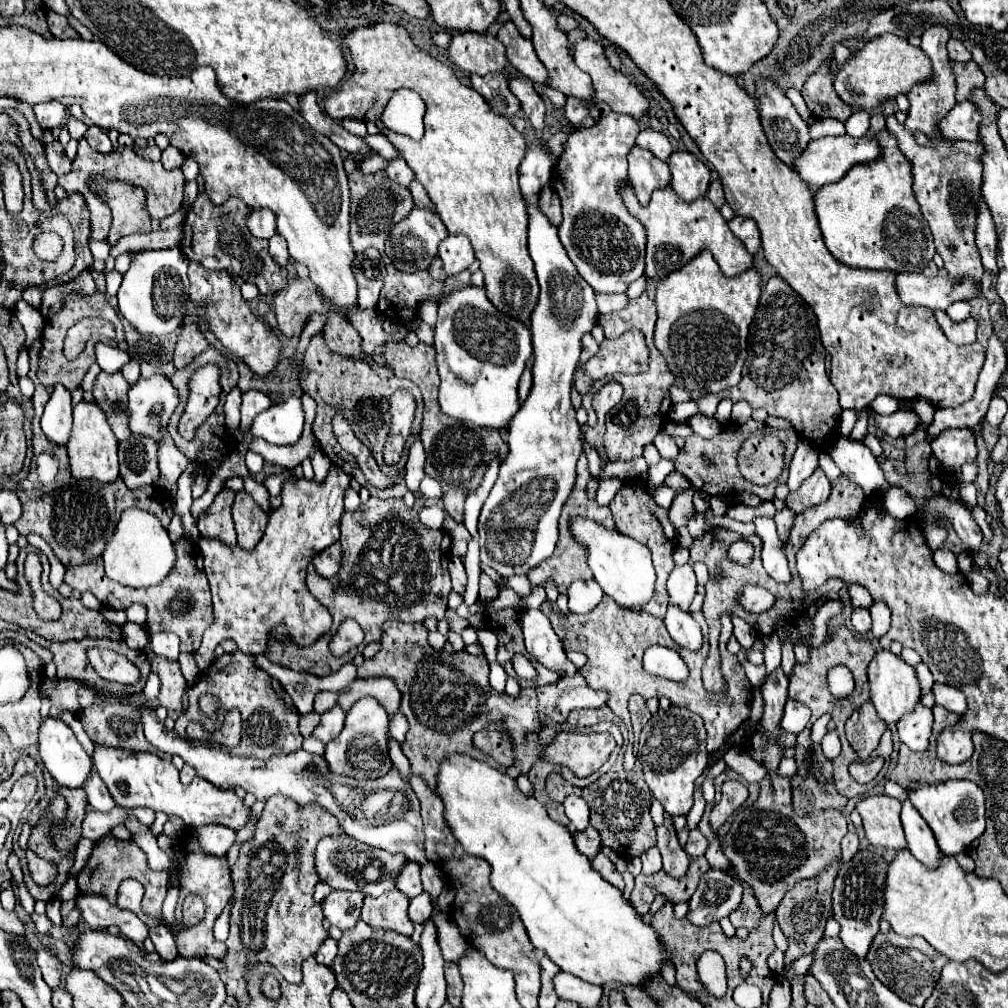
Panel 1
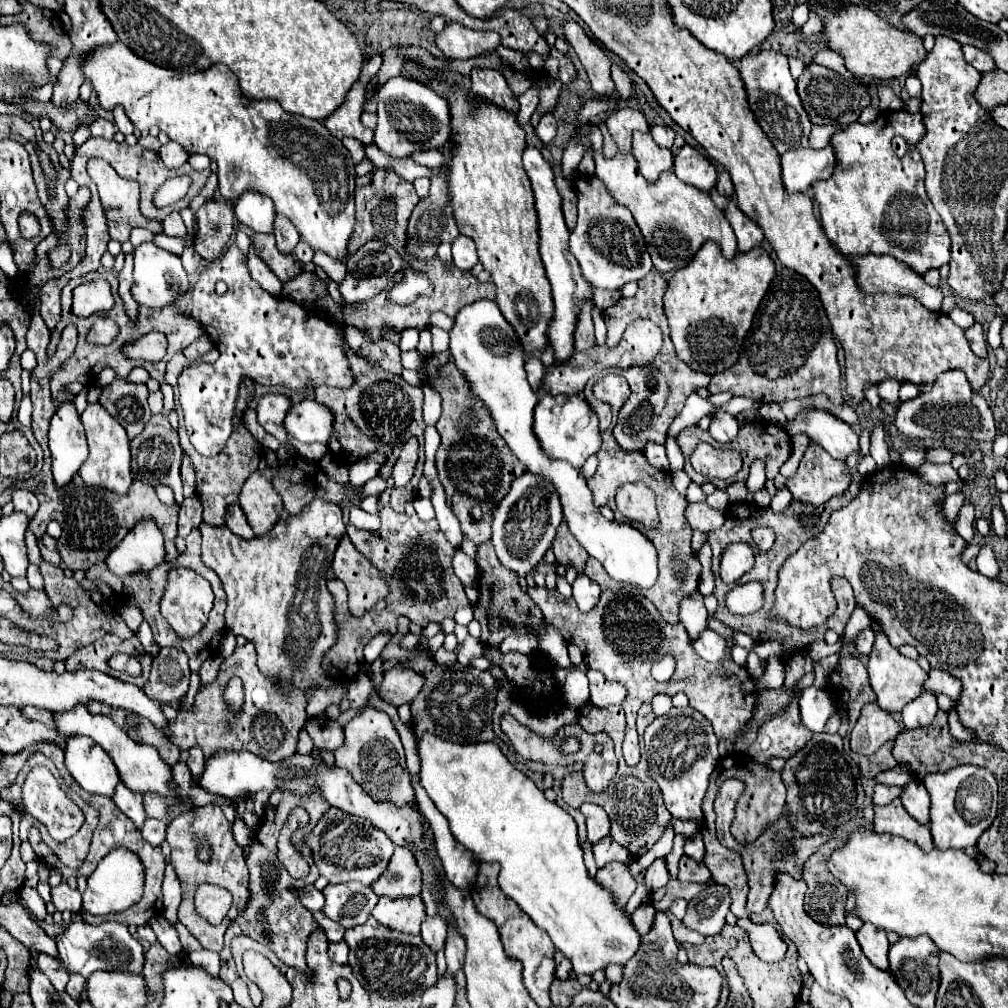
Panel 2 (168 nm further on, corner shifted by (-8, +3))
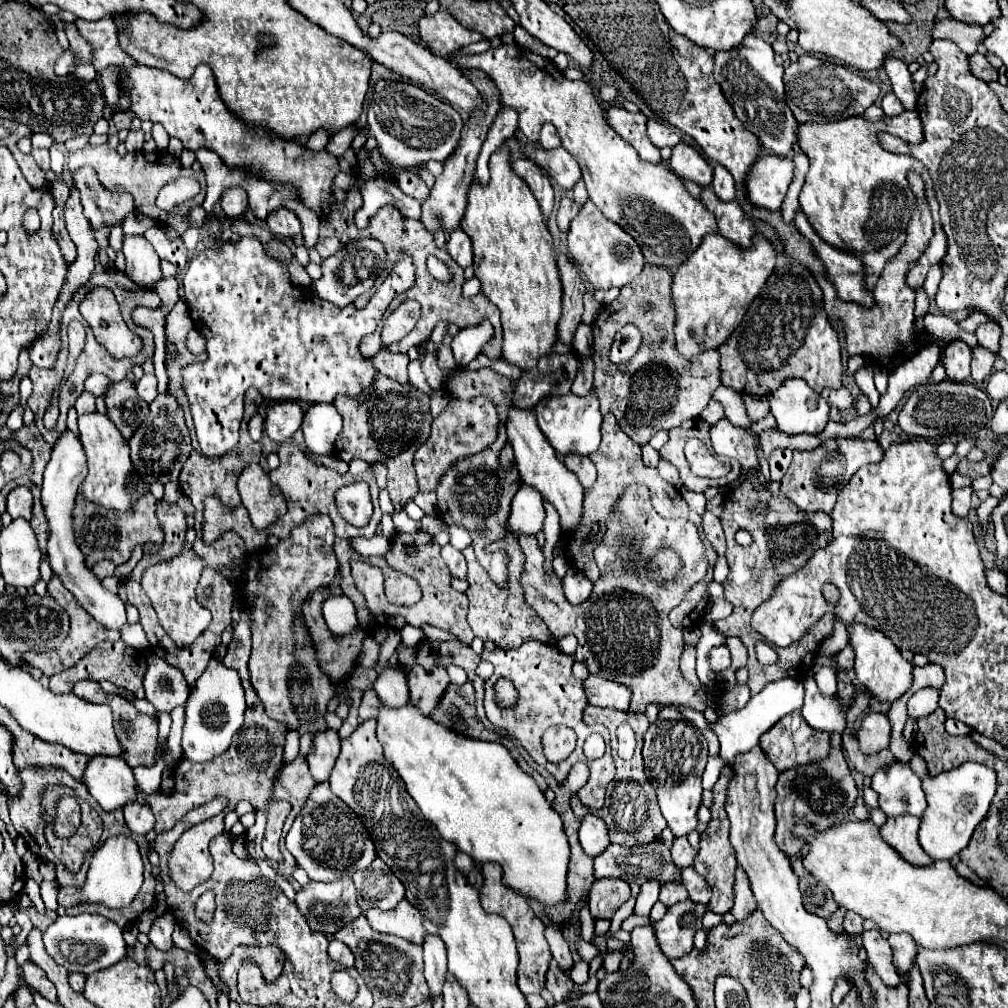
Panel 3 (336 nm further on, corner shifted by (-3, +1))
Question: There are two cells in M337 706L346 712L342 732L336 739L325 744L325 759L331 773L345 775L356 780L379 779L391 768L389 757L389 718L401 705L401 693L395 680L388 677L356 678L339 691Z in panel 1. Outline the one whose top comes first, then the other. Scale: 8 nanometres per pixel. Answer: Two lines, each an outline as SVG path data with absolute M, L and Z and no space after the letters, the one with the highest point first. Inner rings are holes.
M388 677L356 678L338 694L337 706L345 712L350 711L352 705L366 696L380 703L390 717L399 711L401 705L400 690L395 680Z
M366 696L352 705L346 712L342 732L336 739L325 744L325 759L331 773L345 775L356 780L379 779L384 777L391 768L389 757L389 718L380 703Z

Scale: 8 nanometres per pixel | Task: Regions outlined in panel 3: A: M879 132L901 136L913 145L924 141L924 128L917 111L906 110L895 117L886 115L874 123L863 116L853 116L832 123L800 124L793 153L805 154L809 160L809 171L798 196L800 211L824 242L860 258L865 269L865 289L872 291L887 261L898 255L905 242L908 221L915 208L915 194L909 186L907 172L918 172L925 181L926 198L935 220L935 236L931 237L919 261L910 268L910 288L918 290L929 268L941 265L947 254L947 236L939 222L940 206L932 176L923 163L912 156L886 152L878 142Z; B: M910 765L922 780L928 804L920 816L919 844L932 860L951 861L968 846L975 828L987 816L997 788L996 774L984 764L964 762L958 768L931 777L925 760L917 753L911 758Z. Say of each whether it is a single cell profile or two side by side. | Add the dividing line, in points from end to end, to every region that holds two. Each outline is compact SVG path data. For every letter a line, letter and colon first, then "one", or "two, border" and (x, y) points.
A: one
B: one

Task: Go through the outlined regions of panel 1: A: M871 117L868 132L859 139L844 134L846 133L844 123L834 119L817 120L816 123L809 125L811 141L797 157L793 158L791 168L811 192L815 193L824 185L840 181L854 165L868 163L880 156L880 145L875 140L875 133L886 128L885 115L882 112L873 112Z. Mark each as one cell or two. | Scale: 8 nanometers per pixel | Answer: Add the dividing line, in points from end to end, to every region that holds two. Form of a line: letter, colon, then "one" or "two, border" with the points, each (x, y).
A: two, border (844, 134), (824, 136), (811, 140)

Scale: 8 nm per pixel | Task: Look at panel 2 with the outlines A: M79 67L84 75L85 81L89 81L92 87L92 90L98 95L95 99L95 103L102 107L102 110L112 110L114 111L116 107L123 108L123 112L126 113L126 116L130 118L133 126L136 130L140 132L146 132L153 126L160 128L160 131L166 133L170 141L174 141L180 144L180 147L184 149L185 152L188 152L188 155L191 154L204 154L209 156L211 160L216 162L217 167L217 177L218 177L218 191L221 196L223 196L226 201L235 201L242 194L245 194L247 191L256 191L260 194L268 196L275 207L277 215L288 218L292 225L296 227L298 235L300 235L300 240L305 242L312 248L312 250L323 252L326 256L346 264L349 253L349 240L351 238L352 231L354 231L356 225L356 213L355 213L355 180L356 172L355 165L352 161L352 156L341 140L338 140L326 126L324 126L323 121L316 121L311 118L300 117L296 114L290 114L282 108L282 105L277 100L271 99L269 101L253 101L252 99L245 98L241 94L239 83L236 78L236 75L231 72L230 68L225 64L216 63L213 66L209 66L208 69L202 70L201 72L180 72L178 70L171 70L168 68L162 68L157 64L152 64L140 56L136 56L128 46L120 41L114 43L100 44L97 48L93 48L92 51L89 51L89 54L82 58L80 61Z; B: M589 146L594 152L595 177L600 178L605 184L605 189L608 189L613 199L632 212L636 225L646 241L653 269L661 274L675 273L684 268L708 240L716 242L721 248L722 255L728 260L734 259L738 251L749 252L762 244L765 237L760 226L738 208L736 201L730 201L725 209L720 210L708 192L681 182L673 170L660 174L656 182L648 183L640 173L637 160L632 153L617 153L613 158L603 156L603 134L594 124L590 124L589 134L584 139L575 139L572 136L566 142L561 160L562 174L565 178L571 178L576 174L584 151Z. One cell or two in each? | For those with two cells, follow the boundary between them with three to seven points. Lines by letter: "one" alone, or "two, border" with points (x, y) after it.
A: one
B: two, border (723, 210), (724, 217), (731, 225), (736, 238), (738, 250)

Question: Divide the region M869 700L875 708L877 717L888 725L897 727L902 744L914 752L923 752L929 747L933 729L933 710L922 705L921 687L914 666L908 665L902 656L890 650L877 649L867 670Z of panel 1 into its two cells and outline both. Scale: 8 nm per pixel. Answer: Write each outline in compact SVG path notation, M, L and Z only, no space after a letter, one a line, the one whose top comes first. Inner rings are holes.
M877 649L867 670L869 700L875 708L877 717L888 725L895 726L905 713L913 711L920 702L921 687L914 666L908 665L902 656L894 655L890 650Z
M918 702L910 713L905 713L896 722L898 737L902 744L914 752L923 752L929 747L933 729L933 710Z

